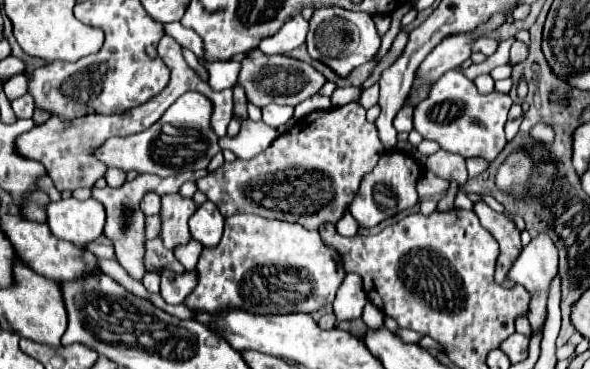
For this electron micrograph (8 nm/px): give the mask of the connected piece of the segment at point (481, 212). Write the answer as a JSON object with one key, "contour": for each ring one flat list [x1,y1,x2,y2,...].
{"contour":[[485,202,475,204,475,214,479,216,481,224,495,236,495,240,501,244,501,254,499,254,499,264,495,270,495,278,501,282,501,286,511,288,515,286,513,280,507,278,513,262,521,254,521,232,517,230,515,222,507,214,497,214,493,212]]}

